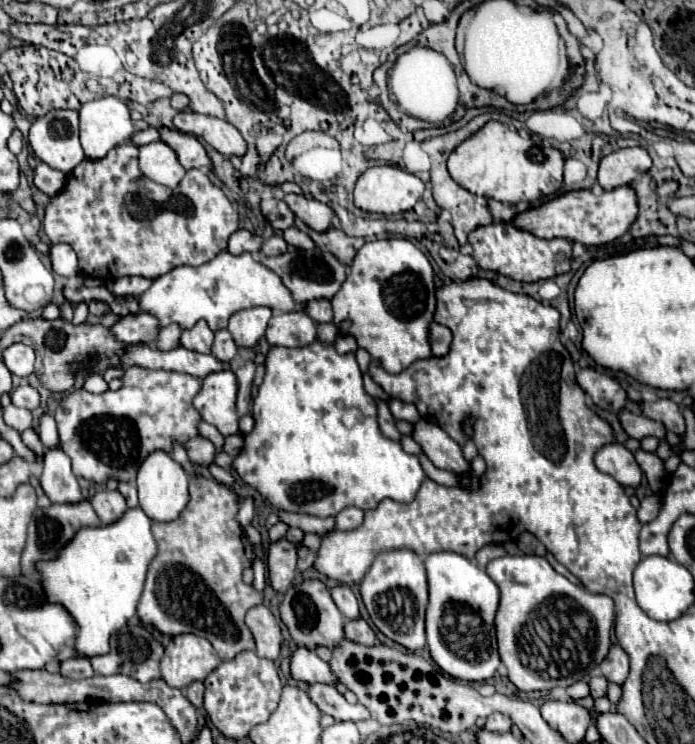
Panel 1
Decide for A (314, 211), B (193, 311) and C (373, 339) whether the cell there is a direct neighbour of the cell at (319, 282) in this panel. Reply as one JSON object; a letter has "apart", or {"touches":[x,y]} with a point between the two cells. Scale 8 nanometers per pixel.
{"A":"apart","B":{"touches":[279,279]},"C":{"touches":[342,283]}}

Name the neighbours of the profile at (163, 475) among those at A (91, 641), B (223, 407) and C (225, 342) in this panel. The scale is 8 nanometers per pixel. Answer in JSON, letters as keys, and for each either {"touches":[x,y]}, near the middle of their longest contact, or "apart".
{"A":{"touches":[145,513]},"B":"apart","C":"apart"}

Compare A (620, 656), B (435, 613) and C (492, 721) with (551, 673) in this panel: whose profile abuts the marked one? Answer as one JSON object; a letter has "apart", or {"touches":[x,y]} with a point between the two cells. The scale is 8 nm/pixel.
{"A":{"touches":[606,655]},"B":{"touches":[496,613]},"C":"apart"}

